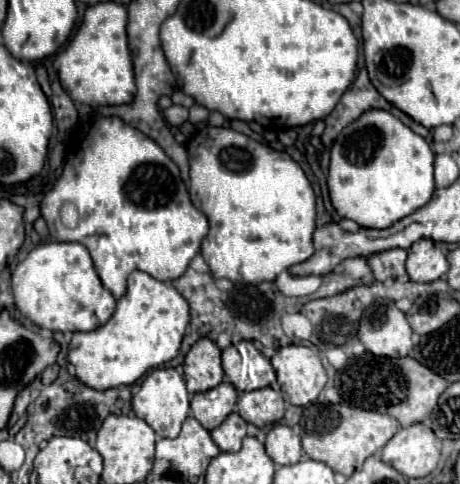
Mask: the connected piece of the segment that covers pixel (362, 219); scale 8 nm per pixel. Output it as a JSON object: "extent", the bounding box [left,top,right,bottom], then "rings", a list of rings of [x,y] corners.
{"extent":[327,110,435,228],"rings":[[[367,110],[359,120],[351,122],[333,142],[331,166],[327,176],[331,204],[341,218],[357,222],[361,228],[389,228],[397,220],[409,216],[411,212],[425,206],[435,190],[433,182],[433,152],[429,144],[409,130],[399,118],[385,110]]]}

